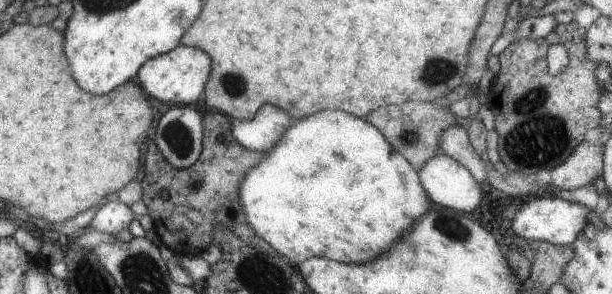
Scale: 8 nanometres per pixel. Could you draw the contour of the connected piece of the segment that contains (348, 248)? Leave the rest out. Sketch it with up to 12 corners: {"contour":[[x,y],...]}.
{"contour":[[365,118],[294,122],[241,183],[298,267],[368,263],[430,209]]}

